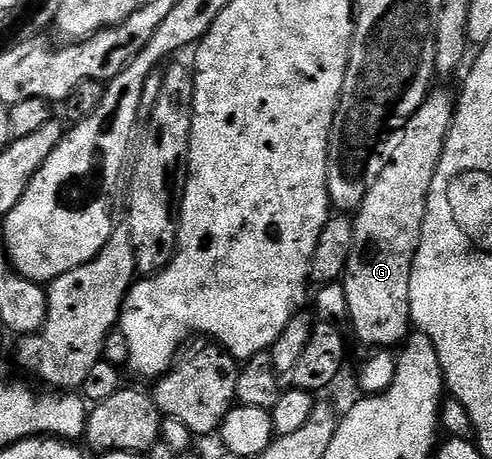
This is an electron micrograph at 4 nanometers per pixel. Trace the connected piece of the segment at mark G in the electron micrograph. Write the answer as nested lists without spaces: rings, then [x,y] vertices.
[[[436,86],[429,91],[428,97],[422,102],[422,106],[418,106],[416,113],[409,118],[406,122],[406,126],[402,129],[400,141],[394,150],[394,154],[390,158],[390,162],[386,166],[386,170],[382,170],[382,174],[374,182],[374,186],[370,186],[366,198],[360,203],[358,211],[355,213],[354,223],[352,225],[352,229],[354,230],[354,246],[350,250],[348,268],[344,271],[342,277],[342,291],[346,298],[346,302],[348,303],[348,316],[350,317],[350,321],[352,320],[352,328],[356,331],[356,336],[362,343],[369,344],[369,349],[395,349],[397,346],[403,345],[404,341],[407,340],[410,335],[410,325],[412,324],[412,315],[410,314],[410,274],[412,273],[412,263],[416,257],[416,248],[420,245],[420,235],[422,234],[422,226],[424,225],[424,219],[426,218],[426,206],[428,205],[430,186],[434,182],[434,174],[438,170],[438,162],[442,158],[442,150],[446,146],[448,131],[452,129],[452,119],[456,113],[456,102],[457,97],[453,95],[453,93],[451,96],[444,88]]]

